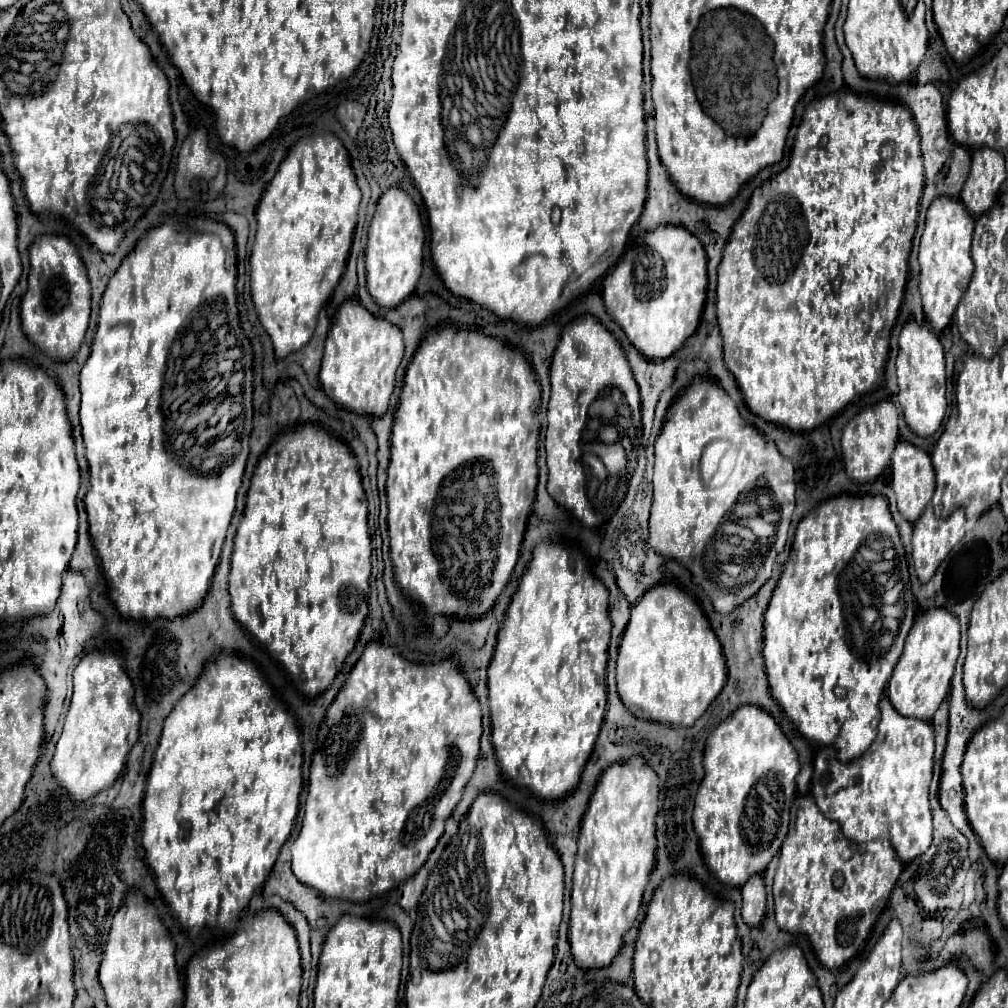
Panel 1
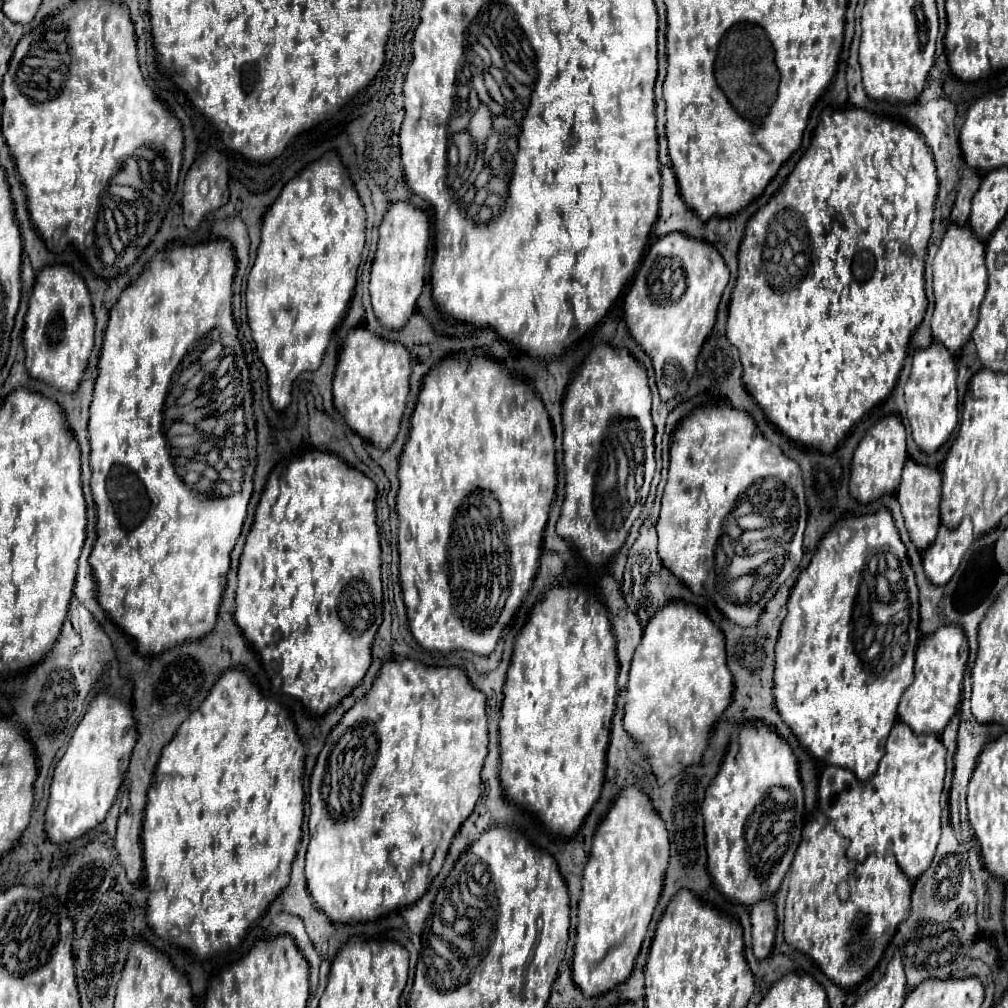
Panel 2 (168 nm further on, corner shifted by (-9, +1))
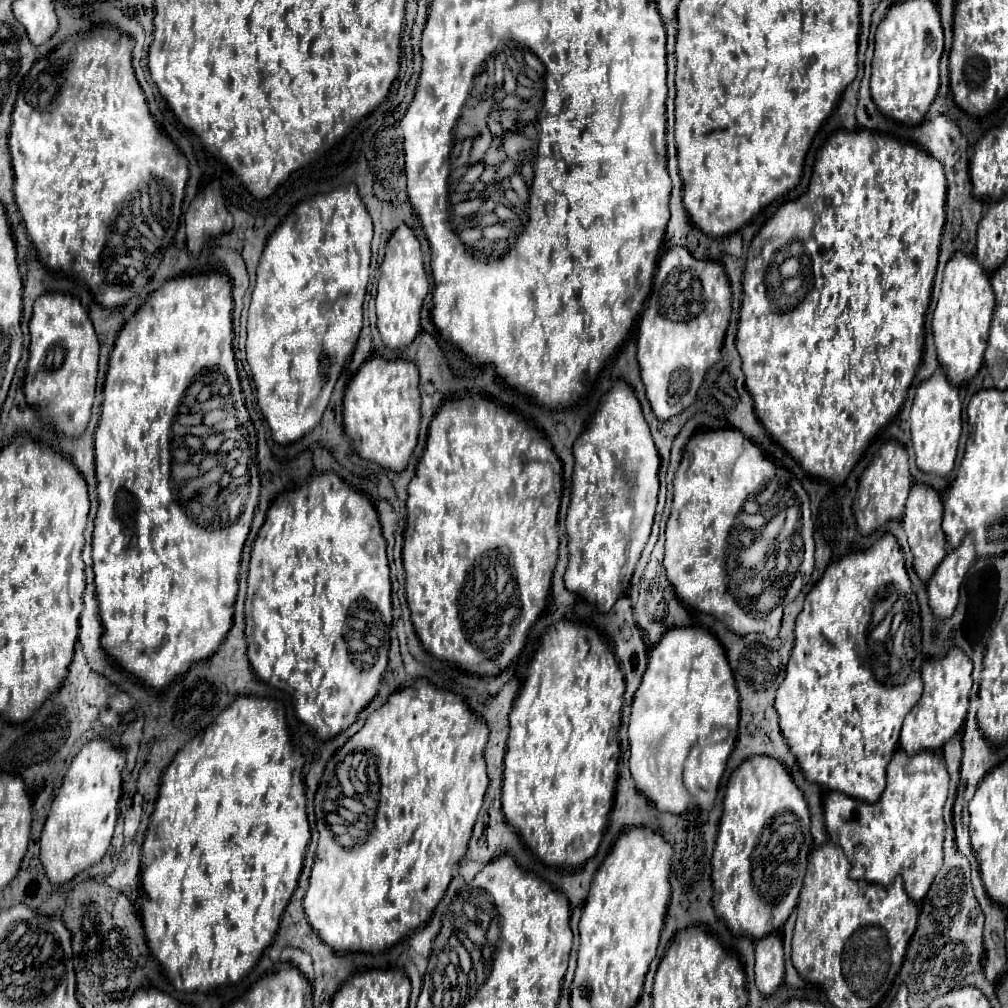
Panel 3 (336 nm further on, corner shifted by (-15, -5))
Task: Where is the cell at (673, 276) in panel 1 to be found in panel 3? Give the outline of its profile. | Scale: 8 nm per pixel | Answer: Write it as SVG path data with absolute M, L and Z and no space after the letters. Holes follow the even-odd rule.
M672 247L658 263L652 291L646 299L644 311L638 321L638 363L642 371L642 381L646 385L646 397L658 415L658 419L670 419L696 399L698 387L704 381L706 371L720 361L720 347L732 313L732 291L730 281L716 261L696 259L684 247Z

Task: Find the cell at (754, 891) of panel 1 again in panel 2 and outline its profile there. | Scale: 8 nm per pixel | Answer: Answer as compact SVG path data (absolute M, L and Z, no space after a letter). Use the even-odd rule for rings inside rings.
M760 901L750 909L752 921L752 951L758 961L766 959L774 951L776 913L772 901Z

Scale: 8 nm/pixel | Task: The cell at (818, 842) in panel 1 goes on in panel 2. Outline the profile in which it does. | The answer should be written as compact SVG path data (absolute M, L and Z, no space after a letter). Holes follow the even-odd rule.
M824 815L812 817L810 823L808 823L808 825L804 827L804 831L802 831L798 851L796 851L794 861L792 861L792 867L790 867L790 887L788 887L788 897L786 897L786 919L784 919L784 941L786 941L790 947L794 947L796 951L802 951L802 953L808 955L810 959L814 959L814 961L818 963L818 967L828 975L828 979L830 979L834 985L838 985L840 989L852 989L852 987L860 985L860 983L876 969L876 965L880 963L880 959L882 959L882 955L884 955L884 951L886 951L890 939L894 937L898 925L910 915L912 883L910 883L908 877L902 873L902 869L898 867L896 859L894 859L890 853L884 853L884 855L870 855L864 863L854 863L854 861L848 861L848 859L846 859L844 851L846 851L844 839L842 839L842 835L836 833L834 825L830 825L830 821L826 821ZM840 883L846 883L846 885L848 885L848 893L846 893L846 895L840 893L840 889L838 889Z

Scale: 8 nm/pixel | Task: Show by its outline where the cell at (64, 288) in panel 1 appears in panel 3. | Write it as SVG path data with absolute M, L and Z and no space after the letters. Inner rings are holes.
M48 291L34 303L30 319L30 359L26 367L26 401L42 409L42 417L52 419L58 433L80 435L88 421L96 393L98 339L80 299L70 293Z

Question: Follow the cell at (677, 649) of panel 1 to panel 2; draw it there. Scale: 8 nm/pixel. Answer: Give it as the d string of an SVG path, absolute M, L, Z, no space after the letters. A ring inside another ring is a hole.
M670 603L644 627L628 679L624 729L650 759L658 783L666 783L704 759L716 719L732 699L722 631L694 605Z

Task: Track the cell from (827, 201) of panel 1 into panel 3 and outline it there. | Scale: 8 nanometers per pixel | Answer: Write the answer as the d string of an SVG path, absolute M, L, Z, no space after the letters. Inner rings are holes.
M838 129L818 149L808 189L798 199L784 203L764 223L748 247L744 269L744 299L736 333L736 347L742 357L746 389L754 397L754 409L762 425L814 477L844 483L860 459L864 447L878 433L878 429L898 415L906 399L906 391L912 383L924 349L924 315L930 305L932 283L938 265L938 245L944 229L944 201L946 177L942 165L924 149L912 143L902 145L898 139L870 129Z

